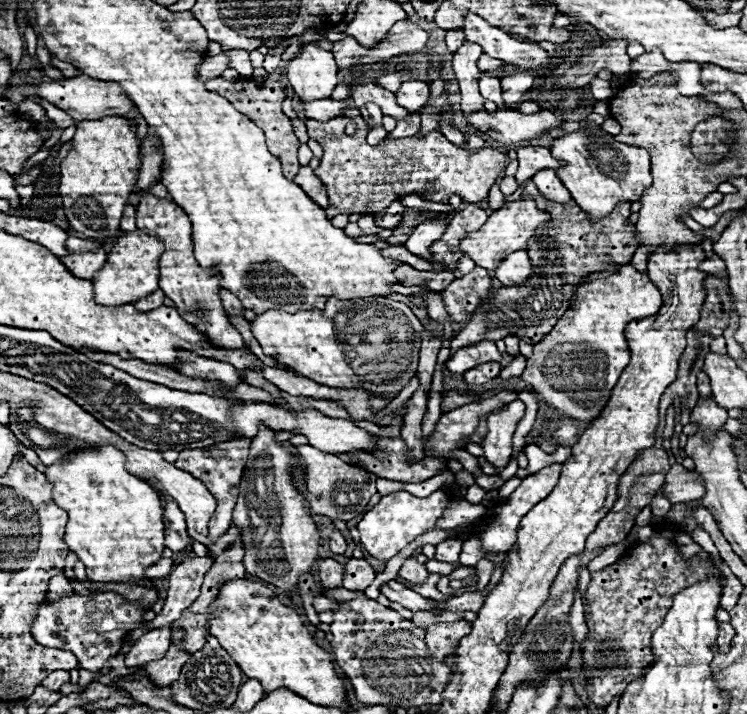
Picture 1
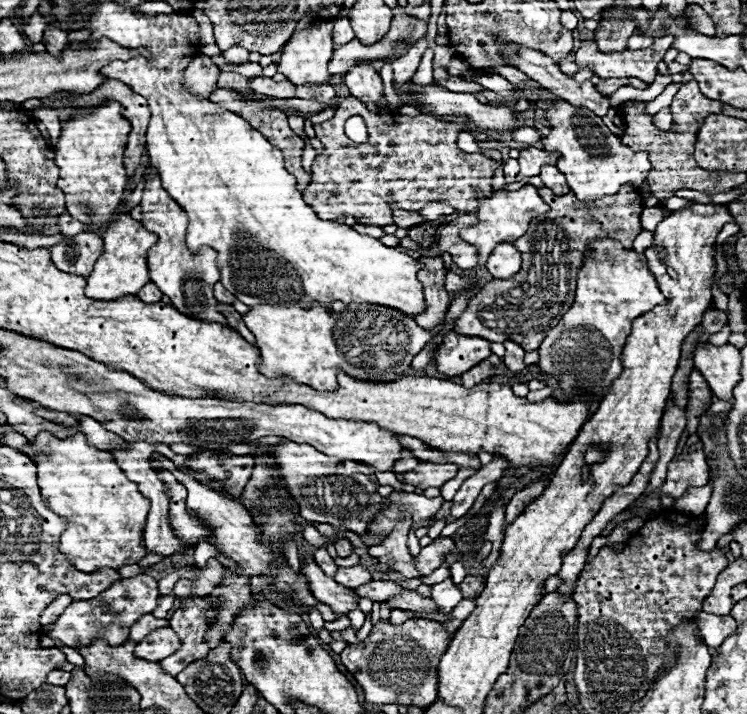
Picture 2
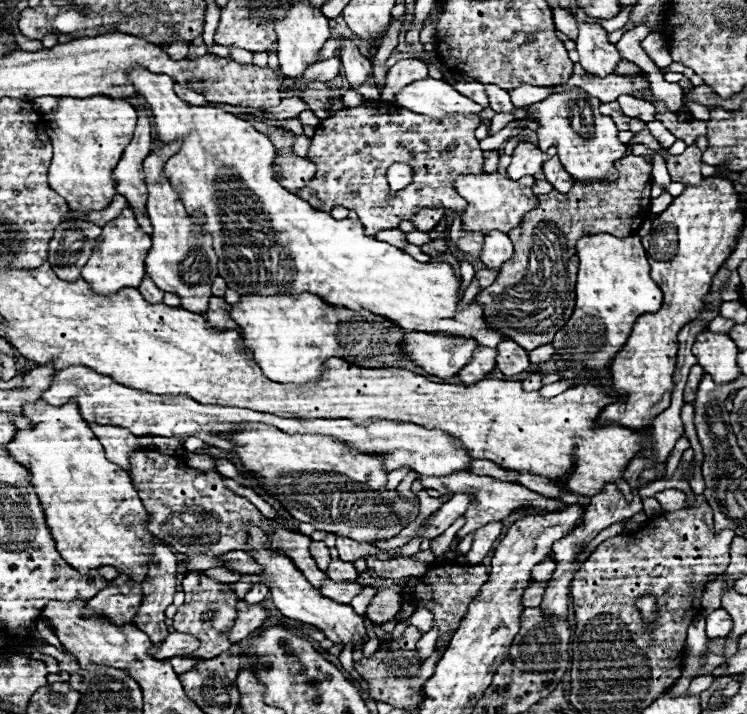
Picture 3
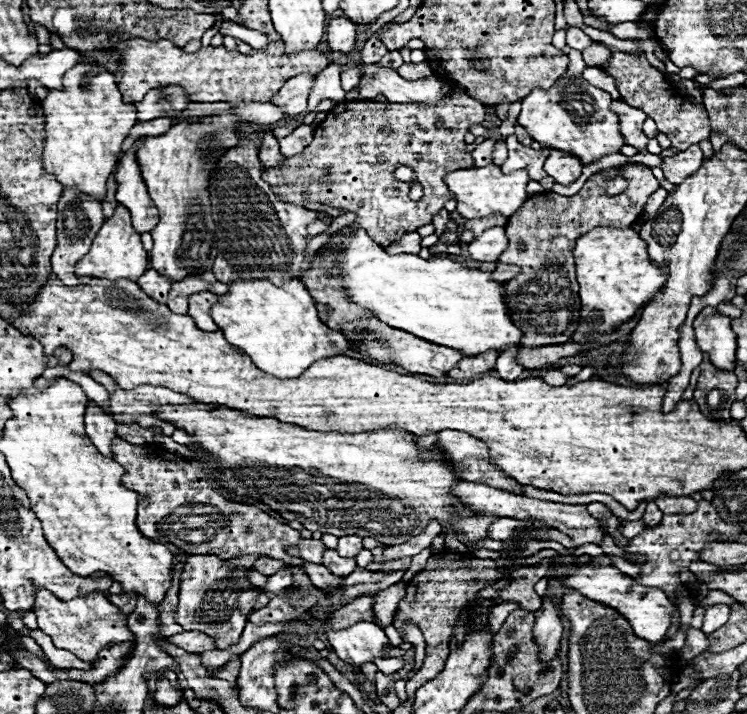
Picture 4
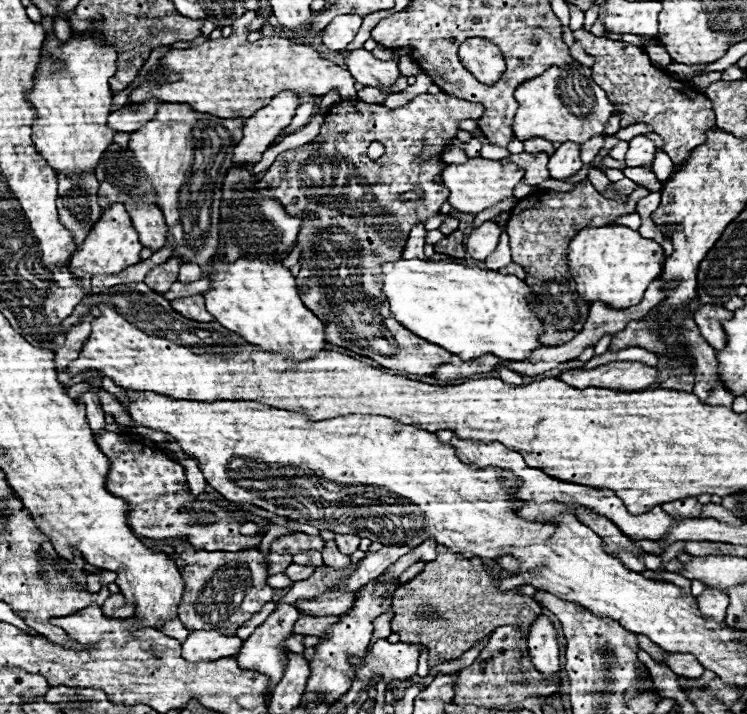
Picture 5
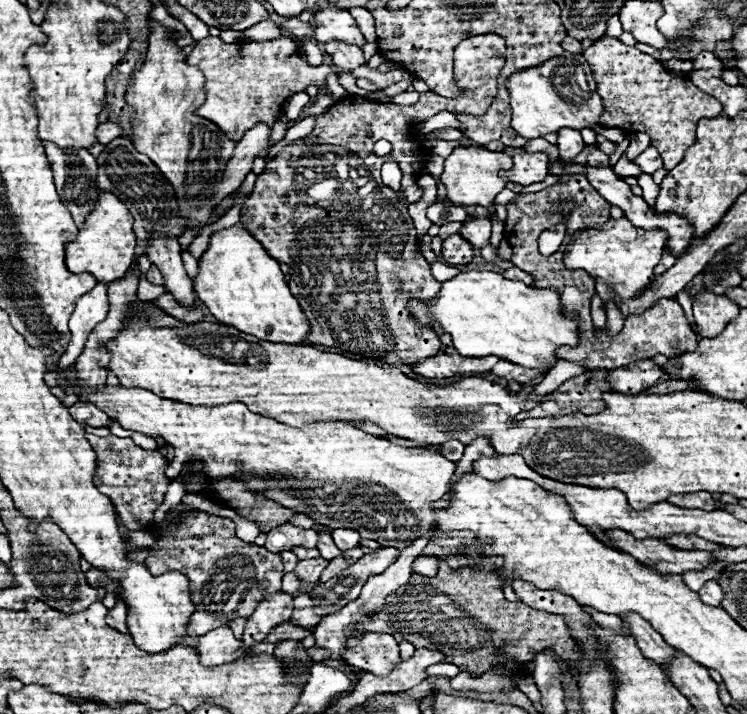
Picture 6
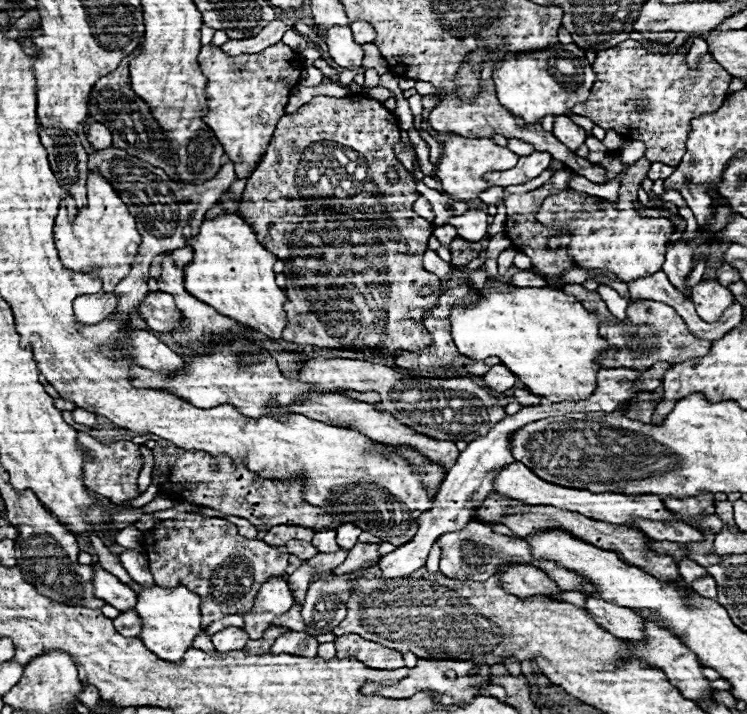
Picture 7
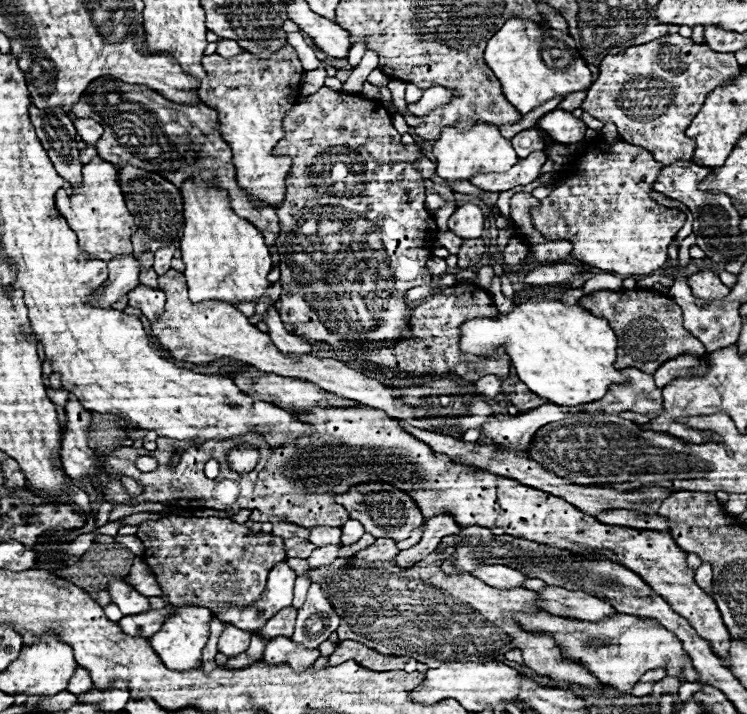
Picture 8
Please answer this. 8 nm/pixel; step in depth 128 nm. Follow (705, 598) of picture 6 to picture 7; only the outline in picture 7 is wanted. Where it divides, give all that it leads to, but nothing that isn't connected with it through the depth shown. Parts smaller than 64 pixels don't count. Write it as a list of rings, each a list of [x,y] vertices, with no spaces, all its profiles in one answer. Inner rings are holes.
[[[710,574],[700,576],[700,578],[694,580],[690,586],[692,586],[694,592],[698,592],[698,594],[704,596],[704,598],[716,598],[716,584],[714,584],[714,578],[712,578]]]

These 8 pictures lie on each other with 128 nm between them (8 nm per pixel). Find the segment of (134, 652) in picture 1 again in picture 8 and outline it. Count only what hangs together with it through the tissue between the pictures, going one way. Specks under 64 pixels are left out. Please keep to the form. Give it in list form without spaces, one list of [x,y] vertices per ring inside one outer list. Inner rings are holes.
[[[228,624],[224,628],[224,632],[220,634],[220,640],[218,640],[218,652],[226,654],[226,656],[236,656],[240,652],[244,652],[250,644],[250,636],[252,632],[248,630],[240,630],[232,624]]]

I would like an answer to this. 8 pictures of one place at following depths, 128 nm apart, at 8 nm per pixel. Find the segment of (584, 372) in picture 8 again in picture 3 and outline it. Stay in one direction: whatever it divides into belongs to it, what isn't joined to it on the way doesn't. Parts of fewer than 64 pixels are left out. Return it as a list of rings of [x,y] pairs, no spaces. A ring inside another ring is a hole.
[[[136,68],[136,70],[132,70],[128,74],[128,78],[140,90],[140,94],[146,98],[146,102],[148,102],[152,114],[154,114],[156,136],[158,136],[160,144],[170,144],[170,142],[182,140],[180,150],[166,162],[166,174],[168,174],[170,182],[180,190],[180,198],[182,198],[186,210],[190,214],[194,210],[202,210],[204,212],[204,216],[206,216],[204,230],[214,236],[214,250],[216,250],[216,256],[218,256],[218,274],[226,280],[228,288],[234,288],[240,294],[258,292],[258,294],[264,294],[264,296],[266,294],[284,294],[284,292],[288,292],[288,294],[312,292],[312,294],[320,296],[322,300],[326,300],[328,304],[334,304],[334,306],[348,306],[350,310],[370,310],[372,314],[380,314],[382,318],[388,318],[390,322],[396,322],[396,326],[404,328],[406,332],[428,332],[428,334],[444,334],[444,336],[470,338],[470,340],[476,340],[476,344],[488,346],[488,348],[496,348],[502,340],[506,340],[502,334],[496,334],[496,330],[492,330],[492,326],[488,326],[488,322],[484,322],[484,306],[476,306],[476,302],[470,300],[468,306],[458,308],[458,304],[464,298],[464,284],[462,284],[460,278],[456,278],[456,272],[454,272],[454,268],[450,264],[446,264],[446,262],[418,262],[410,254],[406,254],[402,250],[396,250],[394,246],[388,246],[386,242],[380,242],[380,240],[376,240],[372,236],[364,236],[364,228],[362,228],[360,220],[348,220],[348,218],[346,220],[334,220],[328,212],[320,212],[320,210],[312,208],[308,202],[304,202],[296,194],[288,192],[286,188],[282,188],[278,178],[276,178],[276,174],[272,172],[272,162],[276,158],[276,148],[250,122],[246,122],[246,120],[242,120],[242,118],[238,118],[234,114],[228,114],[228,112],[224,112],[220,108],[214,108],[214,106],[188,106],[186,102],[182,102],[176,96],[176,92],[172,90],[174,80],[170,80],[170,76],[166,76],[166,74],[152,74],[148,70]]]

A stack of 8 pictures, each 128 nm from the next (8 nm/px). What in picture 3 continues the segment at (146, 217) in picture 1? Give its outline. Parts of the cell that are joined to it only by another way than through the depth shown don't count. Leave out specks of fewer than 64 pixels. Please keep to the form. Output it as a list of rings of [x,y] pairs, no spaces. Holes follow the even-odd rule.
[[[176,142],[168,146],[158,146],[150,150],[148,158],[144,160],[144,174],[148,186],[148,216],[154,226],[152,234],[152,248],[146,256],[146,272],[152,276],[156,286],[164,292],[174,292],[182,298],[182,308],[190,312],[204,312],[208,310],[208,298],[212,296],[210,284],[214,282],[216,274],[216,254],[212,250],[212,236],[202,234],[202,220],[192,218],[184,204],[180,202],[180,194],[168,182],[164,174],[164,166],[172,154],[176,154],[180,146]],[[210,236],[210,238],[208,238]],[[206,242],[206,246],[202,246]]]

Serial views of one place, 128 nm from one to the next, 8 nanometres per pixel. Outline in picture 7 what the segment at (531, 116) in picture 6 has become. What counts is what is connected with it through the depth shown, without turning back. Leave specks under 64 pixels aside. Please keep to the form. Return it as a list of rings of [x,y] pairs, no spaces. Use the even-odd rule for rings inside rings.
[[[556,44],[552,50],[534,50],[532,54],[504,52],[494,68],[494,84],[498,100],[524,122],[540,122],[544,116],[566,116],[574,104],[586,102],[596,74],[584,52],[574,44]]]

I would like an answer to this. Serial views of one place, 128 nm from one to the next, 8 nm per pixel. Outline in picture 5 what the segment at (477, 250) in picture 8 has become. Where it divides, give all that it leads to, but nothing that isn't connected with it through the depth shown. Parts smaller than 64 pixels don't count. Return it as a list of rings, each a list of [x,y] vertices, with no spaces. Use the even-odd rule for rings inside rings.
[[[456,230],[450,236],[442,238],[438,244],[434,244],[434,250],[440,252],[440,254],[448,254],[452,258],[464,258],[466,256],[466,250],[464,250],[462,238],[464,238],[464,234],[460,230]]]

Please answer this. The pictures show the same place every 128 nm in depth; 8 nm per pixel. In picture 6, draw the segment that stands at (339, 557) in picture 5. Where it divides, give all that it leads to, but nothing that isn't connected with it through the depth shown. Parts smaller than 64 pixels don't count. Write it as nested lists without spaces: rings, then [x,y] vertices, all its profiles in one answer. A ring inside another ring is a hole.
[[[326,530],[318,532],[318,546],[316,548],[320,550],[320,556],[326,558],[326,560],[332,560],[332,558],[336,558],[336,556],[342,554],[342,550],[334,544],[330,532],[326,532]]]

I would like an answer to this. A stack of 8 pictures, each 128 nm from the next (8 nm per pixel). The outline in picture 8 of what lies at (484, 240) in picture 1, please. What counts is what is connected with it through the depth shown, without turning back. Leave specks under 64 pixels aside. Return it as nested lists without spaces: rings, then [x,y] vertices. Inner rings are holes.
[[[482,122],[470,130],[444,126],[432,152],[436,156],[436,174],[444,180],[468,180],[474,174],[506,172],[518,162],[510,140],[506,140],[496,126],[486,126]]]

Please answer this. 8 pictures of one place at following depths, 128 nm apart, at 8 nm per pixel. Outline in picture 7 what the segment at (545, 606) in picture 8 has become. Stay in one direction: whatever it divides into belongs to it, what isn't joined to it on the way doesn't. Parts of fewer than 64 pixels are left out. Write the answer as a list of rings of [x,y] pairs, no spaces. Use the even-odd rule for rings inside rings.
[[[586,596],[584,610],[592,614],[596,624],[604,626],[608,632],[612,632],[618,638],[628,638],[628,640],[644,638],[644,632],[642,632],[644,620],[636,612],[624,606],[616,606],[614,602],[604,602],[602,598]]]

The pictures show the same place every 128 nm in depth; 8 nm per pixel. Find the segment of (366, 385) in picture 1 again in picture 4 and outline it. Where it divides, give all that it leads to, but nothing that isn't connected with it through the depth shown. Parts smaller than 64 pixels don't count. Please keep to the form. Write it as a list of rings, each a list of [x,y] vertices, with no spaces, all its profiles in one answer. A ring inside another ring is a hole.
[[[290,278],[282,286],[276,286],[270,280],[230,282],[228,294],[218,296],[210,314],[232,346],[242,348],[260,370],[280,380],[298,378],[316,360],[328,356],[350,352],[354,358],[364,358],[350,348],[344,334],[330,330],[318,320],[314,300],[298,278]]]

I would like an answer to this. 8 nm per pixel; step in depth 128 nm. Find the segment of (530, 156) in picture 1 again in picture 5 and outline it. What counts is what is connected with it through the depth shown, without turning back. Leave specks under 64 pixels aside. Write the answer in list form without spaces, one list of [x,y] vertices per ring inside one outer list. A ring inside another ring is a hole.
[[[528,152],[512,154],[510,162],[514,162],[516,168],[524,172],[522,182],[528,184],[528,186],[538,186],[538,184],[542,184],[544,180],[550,178],[548,156],[544,152],[540,152],[540,154],[528,154]]]

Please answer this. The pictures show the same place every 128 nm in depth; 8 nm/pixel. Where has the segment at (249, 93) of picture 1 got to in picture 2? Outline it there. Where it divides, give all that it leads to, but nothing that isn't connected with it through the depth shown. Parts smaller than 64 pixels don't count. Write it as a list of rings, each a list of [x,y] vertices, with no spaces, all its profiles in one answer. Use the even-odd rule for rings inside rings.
[[[224,88],[214,90],[214,92],[210,94],[210,100],[212,100],[212,102],[216,102],[216,104],[220,104],[220,106],[224,106],[226,110],[232,110],[232,112],[240,114],[246,122],[250,122],[256,130],[260,130],[260,132],[268,138],[268,142],[272,142],[276,148],[280,148],[280,150],[282,150],[284,160],[286,160],[286,170],[288,170],[290,174],[294,174],[294,176],[296,176],[296,186],[298,186],[298,190],[300,190],[300,192],[310,184],[312,174],[310,174],[310,172],[306,172],[306,170],[302,168],[302,162],[300,162],[302,148],[304,148],[304,140],[302,140],[302,138],[298,138],[298,136],[292,132],[292,128],[290,128],[290,126],[288,126],[288,122],[286,122],[286,114],[284,114],[282,110],[272,108],[272,106],[266,106],[262,100],[252,100],[252,98],[246,98],[246,96],[238,94],[238,92],[234,92],[234,90],[224,90]]]

